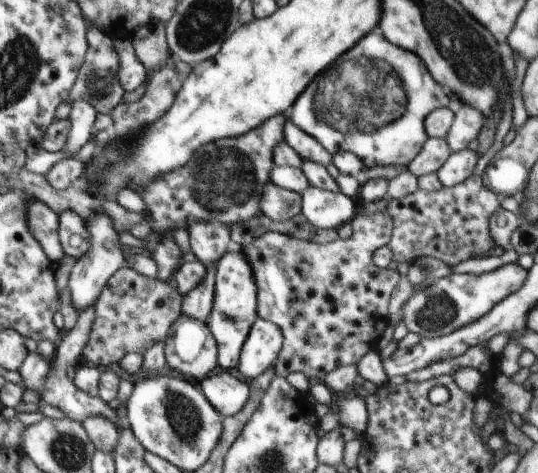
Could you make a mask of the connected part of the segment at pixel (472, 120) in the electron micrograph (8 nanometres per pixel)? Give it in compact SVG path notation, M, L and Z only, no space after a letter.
M464 104L462 109L455 113L454 121L445 137L451 153L466 149L468 143L477 138L483 125L484 119L481 113Z

